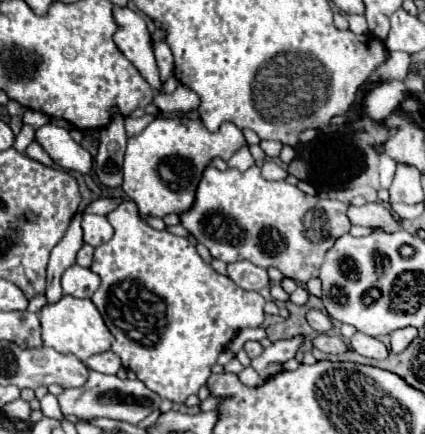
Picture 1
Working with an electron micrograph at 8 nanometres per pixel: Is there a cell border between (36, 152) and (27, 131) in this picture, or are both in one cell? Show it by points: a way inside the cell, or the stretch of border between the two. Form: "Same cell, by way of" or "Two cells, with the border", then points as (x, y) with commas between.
Two cells, with the border (25, 153), (26, 149), (28, 148), (28, 145), (30, 145), (30, 143), (32, 143), (32, 141), (35, 140)

